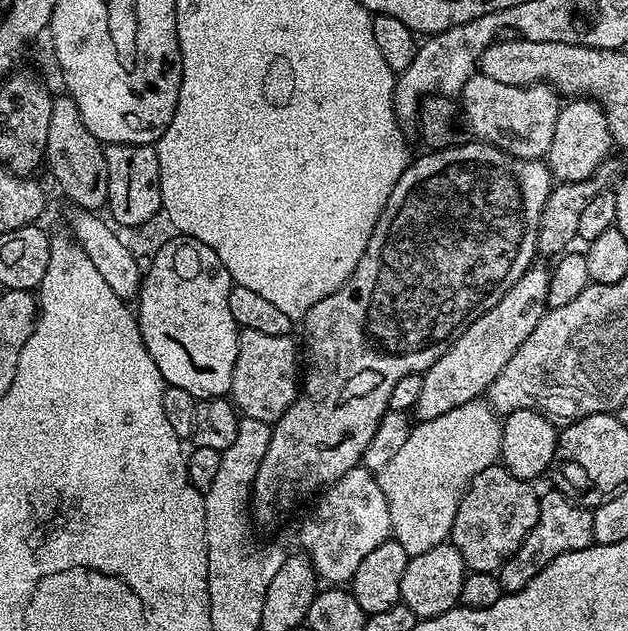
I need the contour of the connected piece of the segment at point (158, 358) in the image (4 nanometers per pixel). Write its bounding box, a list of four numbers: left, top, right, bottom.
[134,237,240,400]

